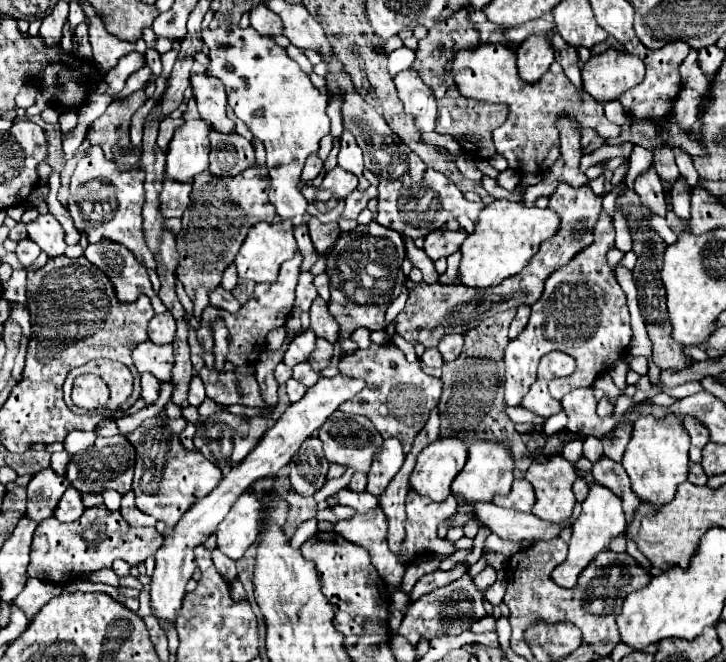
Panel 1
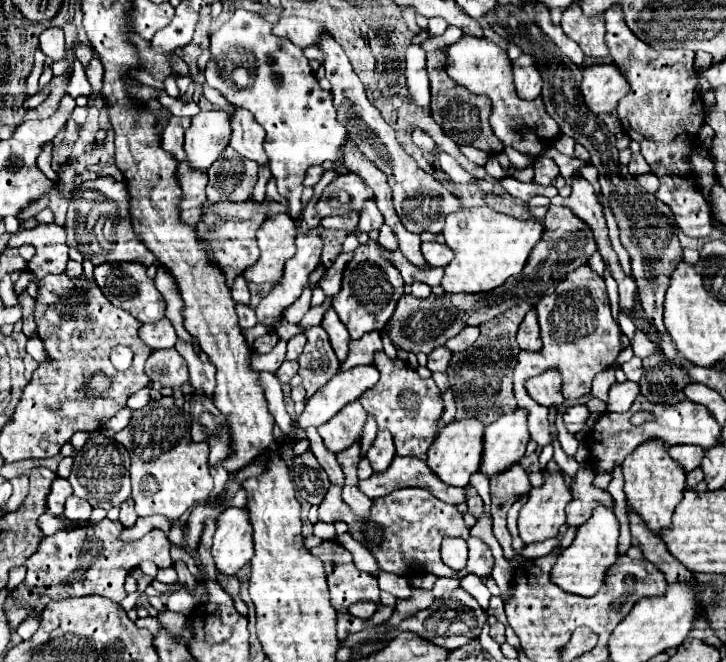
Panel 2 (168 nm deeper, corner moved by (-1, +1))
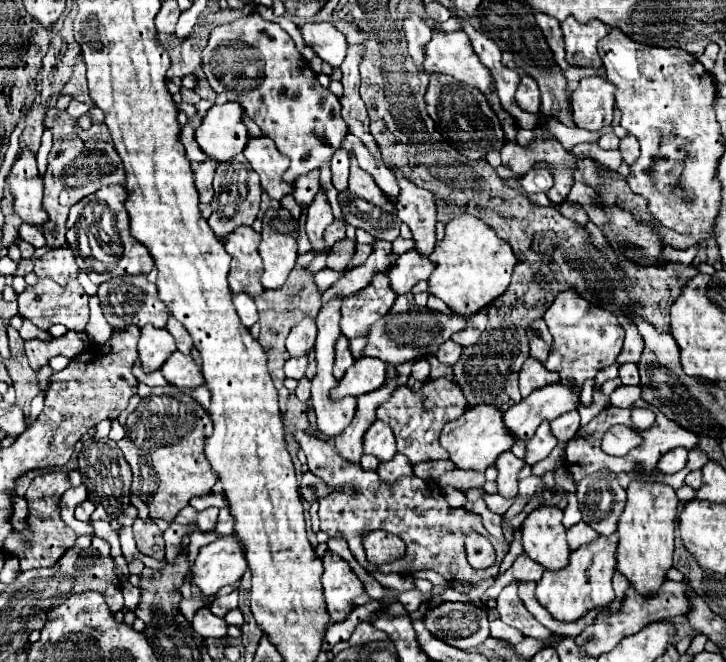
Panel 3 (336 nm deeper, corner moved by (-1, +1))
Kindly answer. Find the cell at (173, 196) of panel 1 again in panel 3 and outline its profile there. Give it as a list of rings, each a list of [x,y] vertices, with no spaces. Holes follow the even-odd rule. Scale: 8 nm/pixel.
[[[206,160],[202,163],[191,162],[194,178],[196,178],[196,186],[198,186],[200,209],[210,205],[214,196],[212,178],[214,178],[214,172],[216,172],[218,164],[220,164],[218,160]],[[214,162],[216,162],[216,166],[214,166]]]

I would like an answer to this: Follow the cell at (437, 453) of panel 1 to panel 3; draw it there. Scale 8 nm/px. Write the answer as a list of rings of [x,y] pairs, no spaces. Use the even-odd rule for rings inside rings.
[[[478,404],[466,410],[466,414],[462,414],[460,418],[448,422],[448,426],[444,426],[442,434],[440,434],[440,444],[448,450],[450,460],[456,462],[456,466],[460,470],[476,470],[476,472],[484,472],[488,466],[492,466],[496,462],[496,458],[510,450],[512,444],[516,442],[512,438],[512,432],[506,428],[504,420],[502,420],[502,410],[492,406],[492,404]]]

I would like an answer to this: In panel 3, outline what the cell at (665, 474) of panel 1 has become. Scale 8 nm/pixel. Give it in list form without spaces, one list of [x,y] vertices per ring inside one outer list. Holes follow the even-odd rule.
[[[632,480],[628,486],[628,502],[618,518],[618,570],[640,596],[656,596],[666,572],[672,568],[674,554],[674,516],[678,508],[676,492],[664,484]]]

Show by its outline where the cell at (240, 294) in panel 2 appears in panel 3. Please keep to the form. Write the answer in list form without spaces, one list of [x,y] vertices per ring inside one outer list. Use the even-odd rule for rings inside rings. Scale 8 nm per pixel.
[[[244,292],[234,294],[232,298],[234,298],[234,306],[236,306],[236,310],[238,310],[238,316],[240,316],[242,322],[250,328],[250,326],[258,320],[258,310],[256,310],[254,300],[252,300],[248,294],[244,294]]]

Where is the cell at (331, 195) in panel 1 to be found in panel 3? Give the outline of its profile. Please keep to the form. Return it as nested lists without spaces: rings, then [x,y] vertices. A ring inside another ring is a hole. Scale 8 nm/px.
[[[350,152],[350,188],[348,188],[348,192],[342,192],[338,198],[340,198],[340,206],[342,206],[344,216],[346,216],[346,220],[352,226],[366,230],[376,240],[394,242],[398,238],[398,234],[400,234],[400,222],[398,222],[398,216],[396,216],[394,202],[388,200],[388,196],[376,186],[374,178],[358,166],[356,156],[352,152]]]

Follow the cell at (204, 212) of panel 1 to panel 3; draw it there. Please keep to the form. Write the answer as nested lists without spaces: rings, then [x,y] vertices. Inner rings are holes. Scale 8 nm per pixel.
[[[240,226],[228,242],[224,242],[226,252],[232,256],[230,266],[230,290],[232,292],[246,292],[250,298],[256,298],[264,292],[264,286],[260,284],[262,276],[262,258],[258,254],[260,234],[252,228]]]

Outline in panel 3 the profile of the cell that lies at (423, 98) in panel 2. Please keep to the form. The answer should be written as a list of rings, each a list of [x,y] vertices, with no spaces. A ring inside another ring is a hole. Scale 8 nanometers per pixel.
[[[408,14],[404,18],[404,32],[408,38],[410,56],[414,58],[416,66],[420,66],[420,62],[424,62],[424,42],[428,42],[432,36],[432,28],[418,14]]]

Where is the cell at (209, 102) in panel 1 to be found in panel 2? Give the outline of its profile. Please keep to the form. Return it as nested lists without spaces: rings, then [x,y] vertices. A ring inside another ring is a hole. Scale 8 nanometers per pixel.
[[[234,106],[234,110],[228,112],[228,116],[230,116],[230,128],[232,128],[230,146],[240,156],[256,160],[258,164],[266,164],[268,158],[262,148],[262,142],[264,142],[262,126],[242,106]]]

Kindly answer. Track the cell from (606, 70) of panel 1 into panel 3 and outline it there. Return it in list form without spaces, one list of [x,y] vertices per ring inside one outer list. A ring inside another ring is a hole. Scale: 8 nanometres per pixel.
[[[590,76],[580,80],[570,96],[574,124],[590,132],[610,126],[614,118],[614,92],[616,88],[606,78]]]

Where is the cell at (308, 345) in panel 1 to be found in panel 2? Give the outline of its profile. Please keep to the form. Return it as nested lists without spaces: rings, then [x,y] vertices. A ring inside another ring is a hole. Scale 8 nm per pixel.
[[[296,334],[288,340],[288,352],[286,352],[286,358],[288,360],[298,360],[298,356],[302,354],[304,350],[304,344],[306,344],[306,336],[304,334]]]

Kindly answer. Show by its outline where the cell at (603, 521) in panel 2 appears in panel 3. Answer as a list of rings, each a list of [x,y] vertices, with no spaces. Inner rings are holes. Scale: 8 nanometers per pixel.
[[[612,534],[608,538],[600,536],[598,540],[574,550],[570,564],[564,570],[544,572],[542,580],[536,584],[536,600],[552,614],[554,620],[576,622],[586,612],[612,604],[614,600],[612,576],[616,570],[616,546],[618,546],[618,534]]]

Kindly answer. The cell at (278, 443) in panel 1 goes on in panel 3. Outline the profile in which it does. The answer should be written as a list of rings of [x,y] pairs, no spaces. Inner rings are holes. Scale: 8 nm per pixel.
[[[360,358],[356,360],[338,386],[332,390],[332,398],[340,400],[344,396],[362,396],[366,392],[378,390],[386,382],[386,364],[380,358]]]

